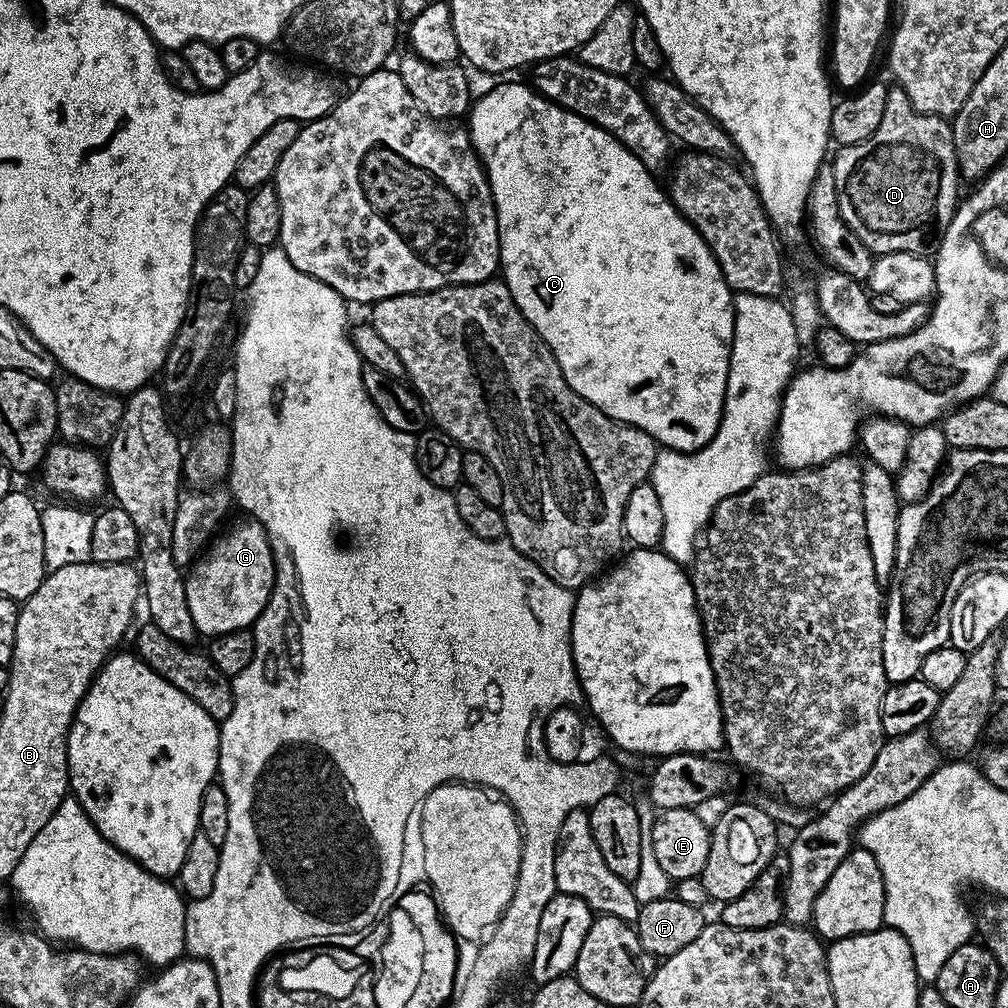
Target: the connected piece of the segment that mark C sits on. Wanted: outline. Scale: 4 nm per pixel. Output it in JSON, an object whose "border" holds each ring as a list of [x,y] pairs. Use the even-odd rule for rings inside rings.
{"border":[[[527,83],[524,84],[500,84],[497,88],[490,89],[481,100],[479,97],[473,103],[466,116],[466,121],[468,120],[468,124],[466,123],[468,138],[472,142],[472,147],[475,148],[477,156],[480,158],[480,163],[484,166],[484,173],[488,175],[488,185],[492,191],[492,201],[496,207],[496,221],[498,222],[498,234],[500,235],[500,268],[502,269],[502,276],[504,272],[503,283],[510,290],[512,301],[516,304],[518,311],[528,319],[532,329],[544,339],[546,346],[554,354],[554,358],[558,362],[558,366],[562,370],[566,382],[579,396],[586,398],[586,402],[590,402],[596,408],[601,408],[610,419],[621,420],[623,424],[633,424],[635,428],[641,428],[643,432],[649,432],[657,445],[663,446],[665,449],[673,452],[698,452],[700,449],[705,448],[716,436],[716,432],[720,428],[720,417],[724,415],[724,395],[728,389],[728,367],[730,366],[732,335],[734,334],[734,322],[736,321],[734,293],[728,287],[724,272],[718,266],[714,254],[708,249],[708,243],[697,234],[696,227],[677,212],[667,191],[661,185],[659,188],[652,181],[655,180],[653,173],[646,170],[644,163],[634,153],[626,150],[626,146],[622,146],[622,142],[618,142],[616,137],[610,135],[605,128],[591,124],[589,120],[582,118],[578,114],[574,114],[568,108],[562,108],[559,104],[553,104],[551,100],[540,95],[535,88],[529,86]]]}

